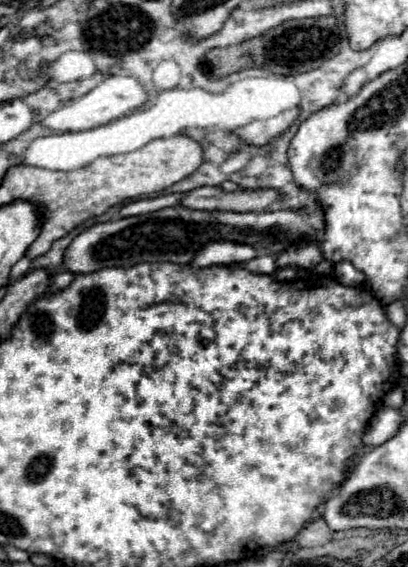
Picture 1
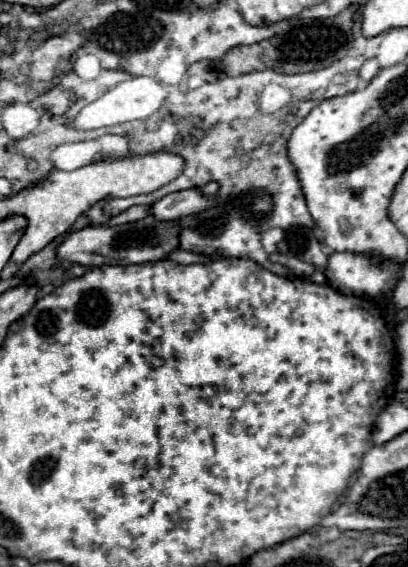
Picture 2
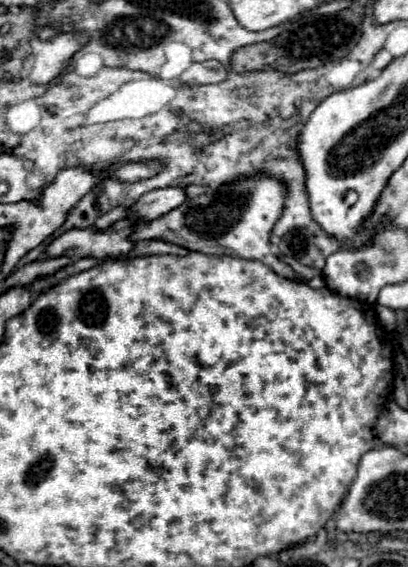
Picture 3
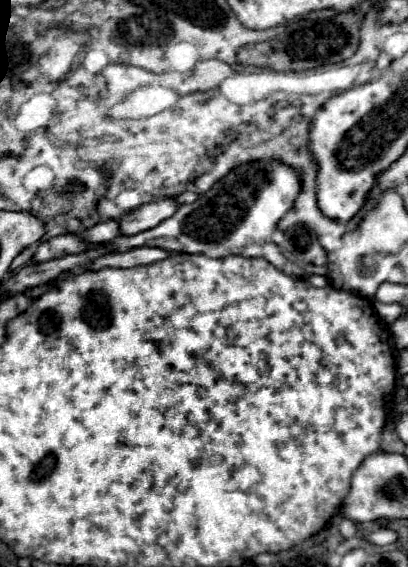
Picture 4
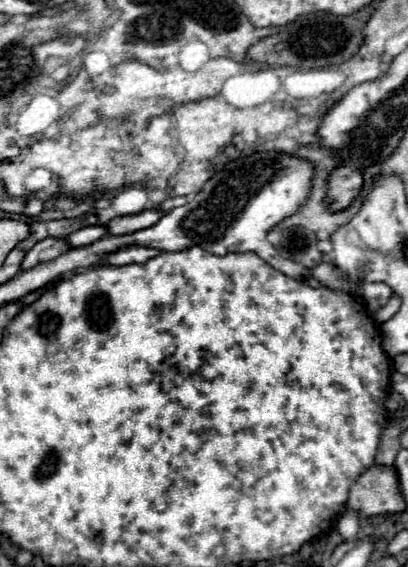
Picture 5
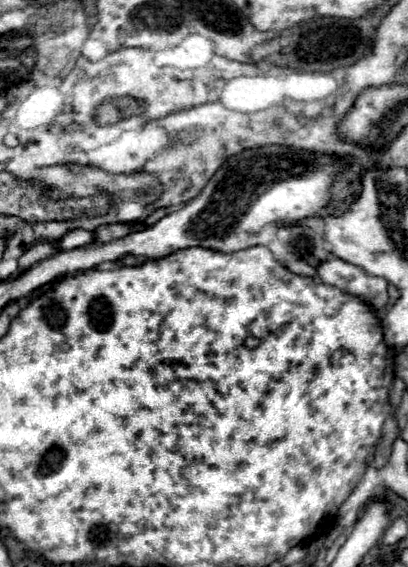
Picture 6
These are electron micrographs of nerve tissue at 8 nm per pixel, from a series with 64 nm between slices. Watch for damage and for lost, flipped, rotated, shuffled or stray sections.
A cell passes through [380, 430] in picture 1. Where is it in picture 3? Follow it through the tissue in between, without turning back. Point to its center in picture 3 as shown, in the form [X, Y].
[396, 427]

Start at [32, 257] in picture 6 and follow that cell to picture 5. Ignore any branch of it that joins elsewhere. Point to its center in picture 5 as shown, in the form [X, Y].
[46, 251]

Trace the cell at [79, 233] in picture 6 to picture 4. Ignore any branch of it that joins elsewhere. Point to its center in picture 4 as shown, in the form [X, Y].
[107, 231]

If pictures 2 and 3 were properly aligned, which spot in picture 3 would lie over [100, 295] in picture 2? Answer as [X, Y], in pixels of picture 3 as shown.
[98, 292]

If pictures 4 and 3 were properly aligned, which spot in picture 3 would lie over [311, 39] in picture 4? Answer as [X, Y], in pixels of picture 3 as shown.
[314, 36]

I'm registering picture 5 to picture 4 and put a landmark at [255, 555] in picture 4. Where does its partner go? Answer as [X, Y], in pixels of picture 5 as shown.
[257, 557]

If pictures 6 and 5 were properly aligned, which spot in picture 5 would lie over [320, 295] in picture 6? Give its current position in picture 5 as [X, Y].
[316, 298]

